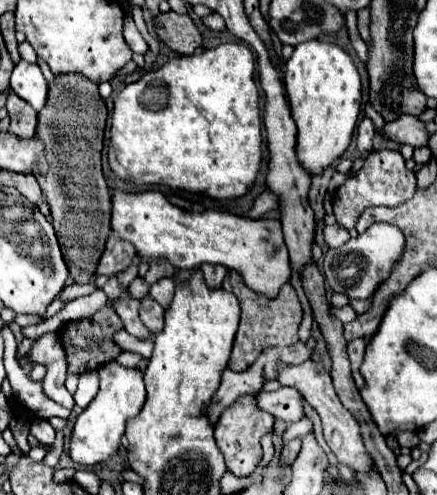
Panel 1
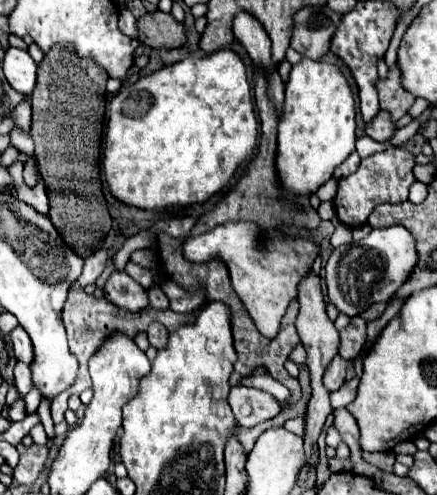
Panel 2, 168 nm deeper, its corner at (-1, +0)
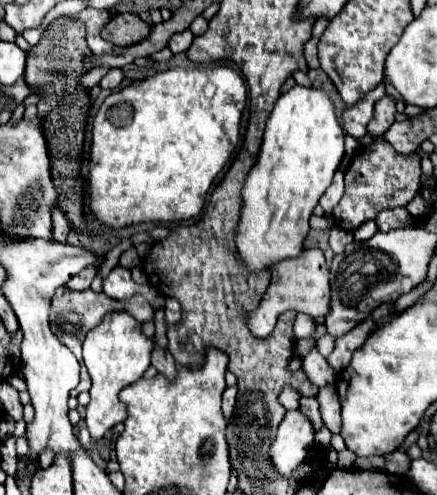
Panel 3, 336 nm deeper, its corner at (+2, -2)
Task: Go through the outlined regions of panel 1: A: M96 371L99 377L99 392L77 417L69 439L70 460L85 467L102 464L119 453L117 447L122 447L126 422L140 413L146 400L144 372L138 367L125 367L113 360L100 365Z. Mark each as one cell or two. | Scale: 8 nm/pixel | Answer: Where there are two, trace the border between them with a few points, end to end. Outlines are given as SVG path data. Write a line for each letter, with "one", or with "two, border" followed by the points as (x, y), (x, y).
A: one

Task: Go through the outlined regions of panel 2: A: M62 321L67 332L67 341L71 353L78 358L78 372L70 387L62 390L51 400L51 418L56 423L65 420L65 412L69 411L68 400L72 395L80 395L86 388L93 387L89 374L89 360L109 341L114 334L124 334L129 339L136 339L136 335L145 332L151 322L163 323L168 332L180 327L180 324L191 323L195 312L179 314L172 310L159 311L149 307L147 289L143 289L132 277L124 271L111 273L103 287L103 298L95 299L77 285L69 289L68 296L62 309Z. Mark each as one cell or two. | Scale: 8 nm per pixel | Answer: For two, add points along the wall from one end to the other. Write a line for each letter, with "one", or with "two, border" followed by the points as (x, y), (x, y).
A: two, border (103, 298), (115, 304), (123, 311), (138, 312), (148, 307)

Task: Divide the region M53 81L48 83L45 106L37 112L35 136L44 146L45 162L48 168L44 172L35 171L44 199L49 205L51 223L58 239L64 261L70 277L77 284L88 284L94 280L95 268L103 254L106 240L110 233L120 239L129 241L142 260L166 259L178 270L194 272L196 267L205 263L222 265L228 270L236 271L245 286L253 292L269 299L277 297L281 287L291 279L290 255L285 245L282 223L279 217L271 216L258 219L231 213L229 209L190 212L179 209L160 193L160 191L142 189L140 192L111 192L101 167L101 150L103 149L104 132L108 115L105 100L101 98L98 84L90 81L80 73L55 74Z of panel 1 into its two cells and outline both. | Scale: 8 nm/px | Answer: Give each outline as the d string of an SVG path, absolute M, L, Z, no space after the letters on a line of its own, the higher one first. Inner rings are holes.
M80 73L55 74L53 81L48 83L45 106L37 112L35 136L44 146L45 162L48 168L44 172L35 171L44 199L49 205L51 223L58 239L64 261L70 277L77 284L88 284L94 280L95 268L103 254L106 240L111 229L111 198L113 192L107 186L101 167L101 150L103 149L104 132L108 115L105 100L101 98L98 84L90 81Z
M142 189L140 192L124 192L115 190L111 198L111 229L112 233L120 239L129 241L140 255L142 260L166 259L178 270L194 272L196 267L205 263L222 265L228 270L236 271L242 278L245 286L249 286L253 292L269 299L277 297L281 287L291 279L290 255L285 245L282 232L282 223L279 217L269 219L271 216L258 219L246 218L246 216L231 213L229 209L210 210L202 212L190 212L179 209L160 193L160 191Z

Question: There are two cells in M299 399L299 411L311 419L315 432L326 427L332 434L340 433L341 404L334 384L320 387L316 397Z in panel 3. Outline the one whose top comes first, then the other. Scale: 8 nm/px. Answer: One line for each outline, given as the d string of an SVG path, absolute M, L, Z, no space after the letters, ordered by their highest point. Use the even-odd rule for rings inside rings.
M334 384L320 387L316 397L324 427L329 428L332 434L340 433L341 404Z
M300 397L299 399L299 411L304 415L307 415L313 423L313 429L317 432L319 429L324 427L323 418L320 414L319 402L316 399L317 397Z

